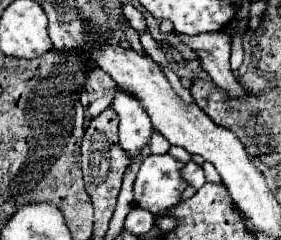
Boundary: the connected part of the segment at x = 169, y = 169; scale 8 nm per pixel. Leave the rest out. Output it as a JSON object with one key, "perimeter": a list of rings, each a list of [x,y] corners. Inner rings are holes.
{"perimeter":[[[169,153],[149,155],[135,179],[135,205],[149,209],[157,217],[177,205],[179,195],[185,191],[185,181],[177,177],[181,165]]]}

